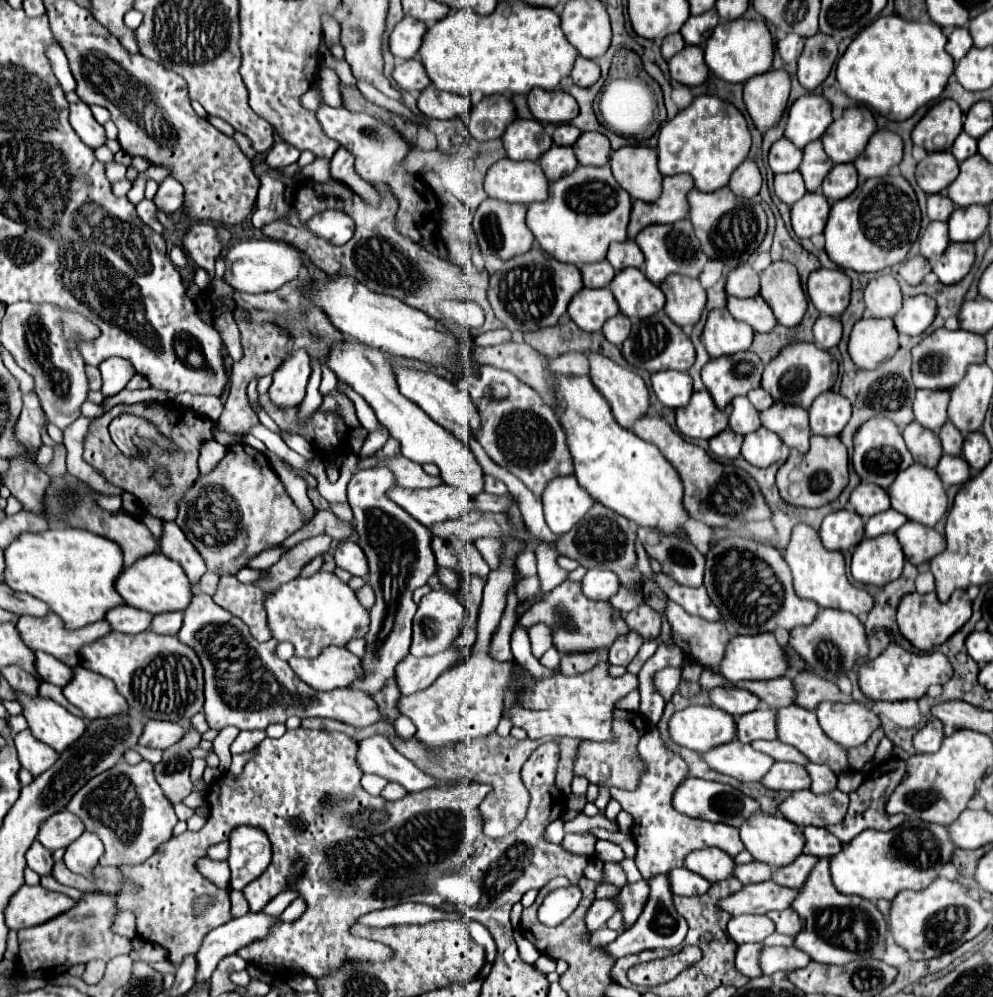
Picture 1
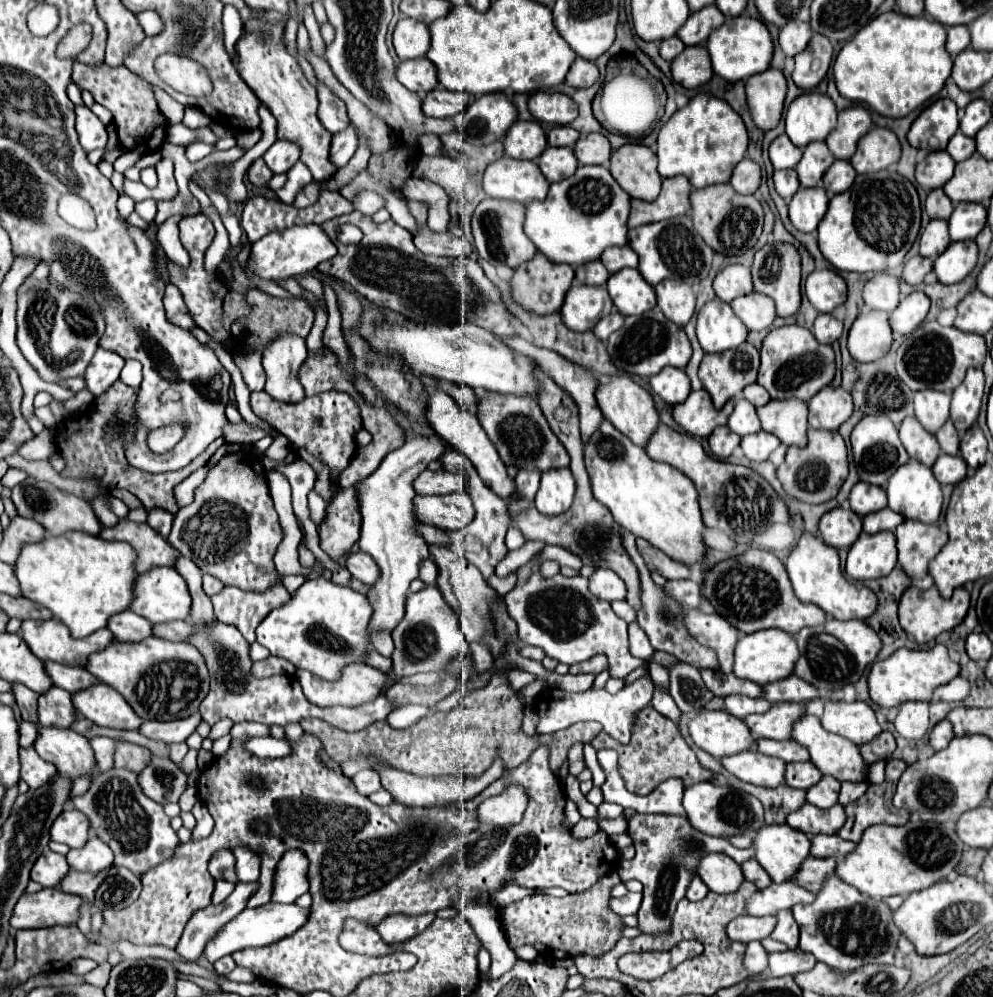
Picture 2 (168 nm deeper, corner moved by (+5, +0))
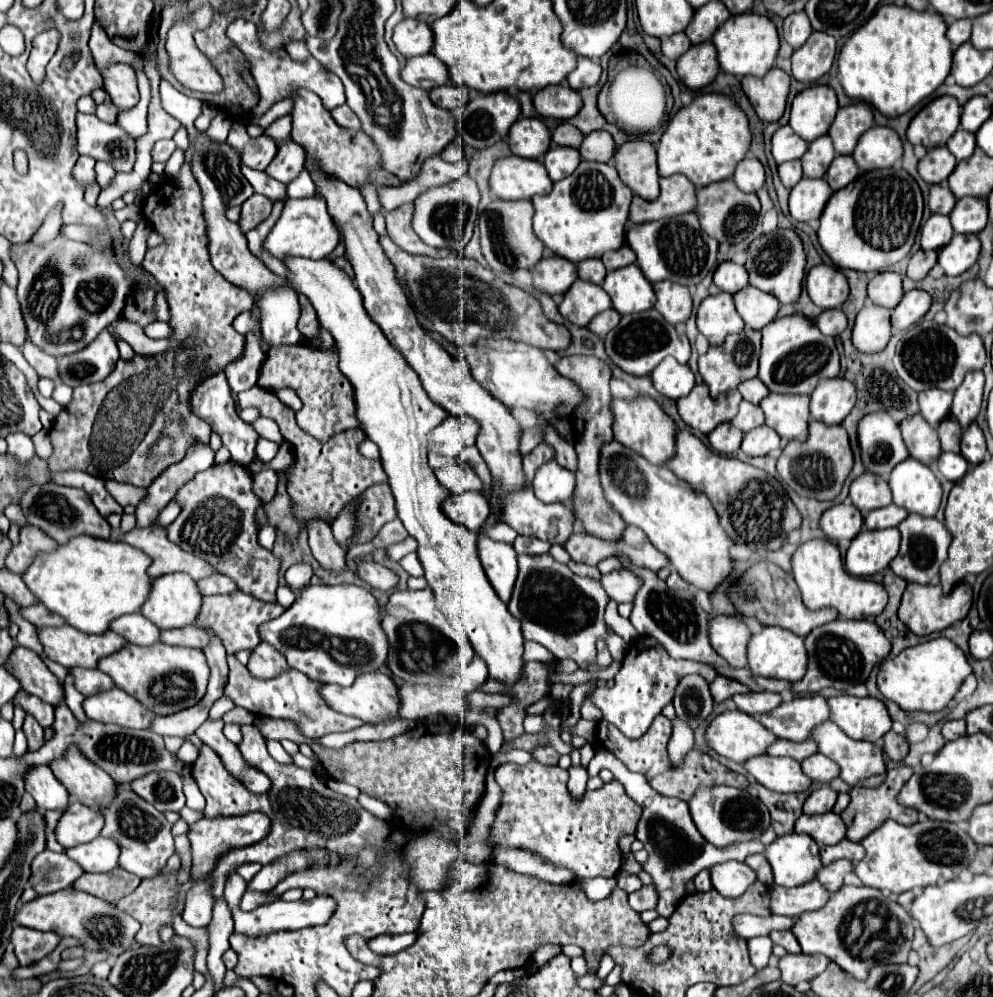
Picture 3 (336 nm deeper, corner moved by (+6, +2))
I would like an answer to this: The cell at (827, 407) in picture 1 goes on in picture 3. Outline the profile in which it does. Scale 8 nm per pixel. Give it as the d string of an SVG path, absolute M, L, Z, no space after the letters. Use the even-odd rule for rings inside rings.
M844 378L820 380L810 396L810 416L824 424L840 424L856 402L856 388Z

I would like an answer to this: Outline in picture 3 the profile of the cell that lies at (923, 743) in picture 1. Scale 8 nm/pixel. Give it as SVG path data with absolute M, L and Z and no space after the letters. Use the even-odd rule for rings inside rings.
M948 720L942 726L942 736L946 742L964 736L964 720Z

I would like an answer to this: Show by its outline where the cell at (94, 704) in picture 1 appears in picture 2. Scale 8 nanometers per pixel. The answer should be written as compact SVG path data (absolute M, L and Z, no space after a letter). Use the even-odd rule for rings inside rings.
M95 684L87 690L73 694L73 706L79 714L97 726L115 730L135 730L143 720L133 712L125 698L107 684Z

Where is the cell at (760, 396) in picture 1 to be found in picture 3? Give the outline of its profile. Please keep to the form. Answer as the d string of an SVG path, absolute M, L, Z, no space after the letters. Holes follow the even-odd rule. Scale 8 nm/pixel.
M752 378L752 380L744 382L744 384L740 384L738 390L740 390L742 398L748 400L748 402L752 402L752 404L758 404L762 398L766 398L770 394L760 378Z

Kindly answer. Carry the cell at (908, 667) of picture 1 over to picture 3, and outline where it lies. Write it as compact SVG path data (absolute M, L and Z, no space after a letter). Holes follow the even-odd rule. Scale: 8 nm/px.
M936 638L914 648L906 648L892 660L884 660L878 670L878 690L884 698L896 702L902 710L938 712L946 708L970 672L972 670L964 652L948 638Z

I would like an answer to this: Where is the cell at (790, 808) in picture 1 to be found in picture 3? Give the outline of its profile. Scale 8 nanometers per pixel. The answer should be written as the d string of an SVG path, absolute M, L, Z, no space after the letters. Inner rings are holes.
M824 812L814 816L802 814L796 820L794 830L812 836L818 844L836 844L842 838L846 838L846 826L836 812Z

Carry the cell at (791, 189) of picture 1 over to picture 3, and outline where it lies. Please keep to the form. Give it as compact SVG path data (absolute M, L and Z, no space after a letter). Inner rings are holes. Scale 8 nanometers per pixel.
M800 160L796 162L784 162L778 166L778 176L782 180L782 184L790 190L792 186L796 186L802 178L802 168L800 168Z

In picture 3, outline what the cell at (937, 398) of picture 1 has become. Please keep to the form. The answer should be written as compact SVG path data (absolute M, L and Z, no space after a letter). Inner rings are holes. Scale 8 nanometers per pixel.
M930 388L918 394L918 404L920 404L920 414L924 420L932 426L938 428L940 420L950 414L952 406L952 392L944 392L940 388Z

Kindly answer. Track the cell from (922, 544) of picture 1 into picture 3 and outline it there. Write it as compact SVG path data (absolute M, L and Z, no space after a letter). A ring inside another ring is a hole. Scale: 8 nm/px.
M908 514L908 518L900 522L898 530L902 534L902 544L900 544L898 556L892 560L890 568L894 570L896 576L904 578L906 582L928 584L938 574L940 564L946 560L946 552L948 552L948 546L952 540L948 530L936 518L924 518L918 514Z

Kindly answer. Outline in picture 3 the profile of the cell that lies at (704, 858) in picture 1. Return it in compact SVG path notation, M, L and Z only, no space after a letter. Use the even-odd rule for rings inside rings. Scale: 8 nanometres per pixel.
M728 860L710 868L710 878L714 888L726 898L738 898L746 892L750 884L756 882L756 874L744 862Z

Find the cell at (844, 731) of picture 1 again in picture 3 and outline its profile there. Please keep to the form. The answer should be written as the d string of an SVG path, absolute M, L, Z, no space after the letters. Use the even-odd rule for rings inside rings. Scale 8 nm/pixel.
M834 696L828 698L830 720L852 740L866 740L878 744L890 730L892 720L884 702L876 698L856 696Z

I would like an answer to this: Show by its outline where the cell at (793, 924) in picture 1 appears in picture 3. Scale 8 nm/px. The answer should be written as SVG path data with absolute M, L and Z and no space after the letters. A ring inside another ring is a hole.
M776 930L776 932L770 932L770 938L772 938L774 944L784 946L790 954L798 954L800 952L800 944L798 944L796 936L792 934L792 930Z

